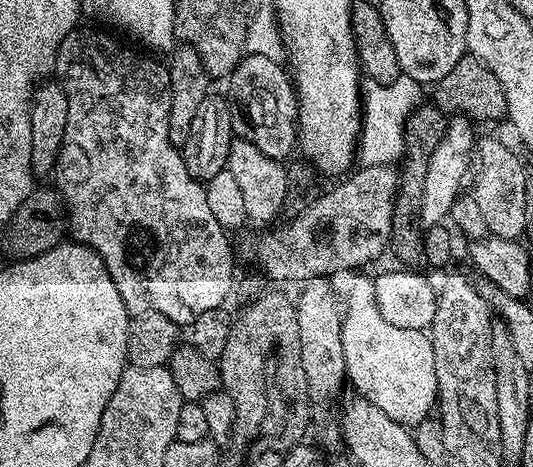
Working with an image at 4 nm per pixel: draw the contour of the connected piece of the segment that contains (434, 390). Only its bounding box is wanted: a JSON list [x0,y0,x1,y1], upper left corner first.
[340,275,440,427]

